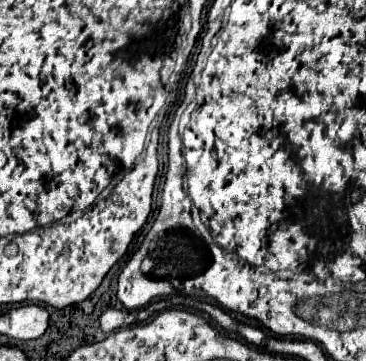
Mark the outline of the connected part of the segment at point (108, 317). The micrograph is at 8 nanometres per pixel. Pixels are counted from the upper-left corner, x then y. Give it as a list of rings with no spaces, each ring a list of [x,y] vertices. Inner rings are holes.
[[[106,309],[100,317],[100,327],[102,331],[110,333],[126,325],[138,323],[138,311],[120,311],[120,309]]]

